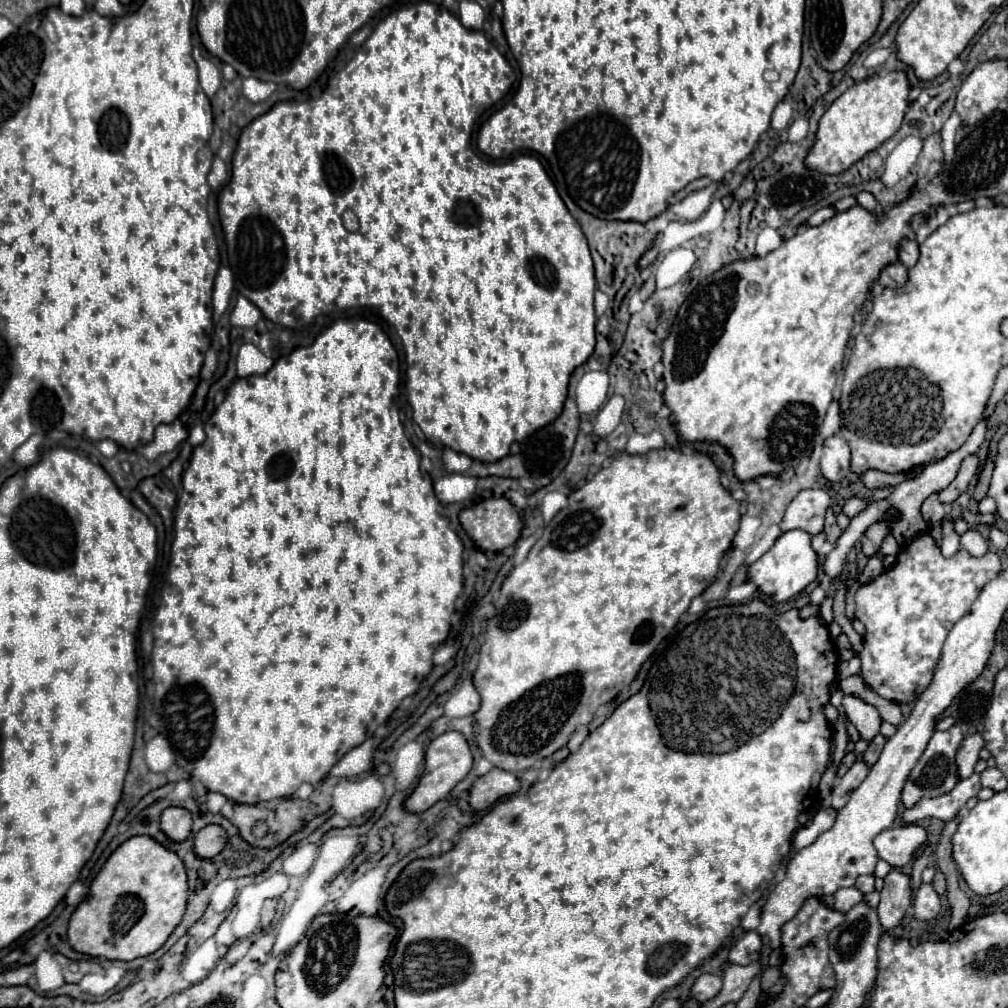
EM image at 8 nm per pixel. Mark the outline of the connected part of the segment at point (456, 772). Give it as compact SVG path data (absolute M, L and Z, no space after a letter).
M448 731L448 733L440 735L440 737L436 737L426 749L424 773L422 773L416 789L404 801L404 809L410 811L410 813L422 813L422 811L430 809L436 801L446 799L448 793L452 791L452 787L458 781L462 781L470 769L472 769L472 753L470 753L470 747L468 747L462 733Z

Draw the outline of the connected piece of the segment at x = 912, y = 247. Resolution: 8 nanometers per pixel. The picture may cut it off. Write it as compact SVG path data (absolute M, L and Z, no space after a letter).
M902 239L900 247L898 247L898 261L904 265L904 267L914 267L916 261L918 261L918 243L914 239Z

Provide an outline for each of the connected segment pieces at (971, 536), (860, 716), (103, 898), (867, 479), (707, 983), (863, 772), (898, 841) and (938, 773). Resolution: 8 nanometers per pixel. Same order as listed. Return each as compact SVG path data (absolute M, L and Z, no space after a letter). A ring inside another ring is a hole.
M970 530L960 536L960 546L974 557L982 557L988 551L988 541L976 530Z
M854 695L844 697L844 709L848 719L856 725L860 737L864 741L872 741L874 735L880 731L880 723L882 723L882 717L878 715L878 711Z
M148 835L126 839L94 877L86 899L68 923L68 943L86 955L132 961L160 949L182 921L188 877L182 859Z
M866 471L862 477L862 483L866 485L866 489L878 489L878 487L896 487L902 481L906 481L908 475L900 473L900 475L890 475L890 473L882 473L882 471Z
M704 973L694 981L694 985L690 989L690 997L704 1003L704 1001L714 999L720 993L720 989L722 989L722 979L718 975Z
M856 761L850 769L848 769L848 773L836 783L836 787L834 787L834 791L832 791L832 803L830 803L830 807L832 809L842 809L846 803L848 803L848 799L850 799L850 793L864 781L864 777L868 775L868 765L864 763L864 761Z
M898 825L882 831L874 839L878 857L890 863L892 867L906 865L914 851L926 843L926 831L920 825Z
M952 725L948 731L936 731L936 739L930 741L928 749L924 749L924 753L920 757L920 763L916 765L916 769L906 779L906 785L904 785L904 791L902 791L904 807L916 805L922 797L938 797L942 793L948 793L958 783L954 755L958 751L962 739L964 739L964 735L962 735L958 725ZM926 753L928 753L928 757L926 757Z

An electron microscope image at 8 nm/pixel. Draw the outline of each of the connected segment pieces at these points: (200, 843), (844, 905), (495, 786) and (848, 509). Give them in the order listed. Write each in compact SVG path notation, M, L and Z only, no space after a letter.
M206 825L204 829L200 829L196 833L194 851L202 859L212 859L214 855L218 855L222 851L222 847L226 845L226 839L228 839L228 835L220 825Z
M844 887L844 889L838 889L836 893L834 893L834 907L838 909L838 911L842 911L842 913L846 913L846 911L850 911L856 903L860 903L862 901L862 893L856 889L856 887Z
M494 767L486 775L478 777L470 789L470 805L474 811L488 809L502 795L512 795L520 789L520 781L514 773Z
M852 497L848 499L846 503L844 503L844 507L842 507L842 513L844 513L846 517L850 517L850 519L852 519L852 517L854 517L856 513L860 513L860 511L862 511L866 505L868 505L868 501L864 501L864 499L857 497Z

